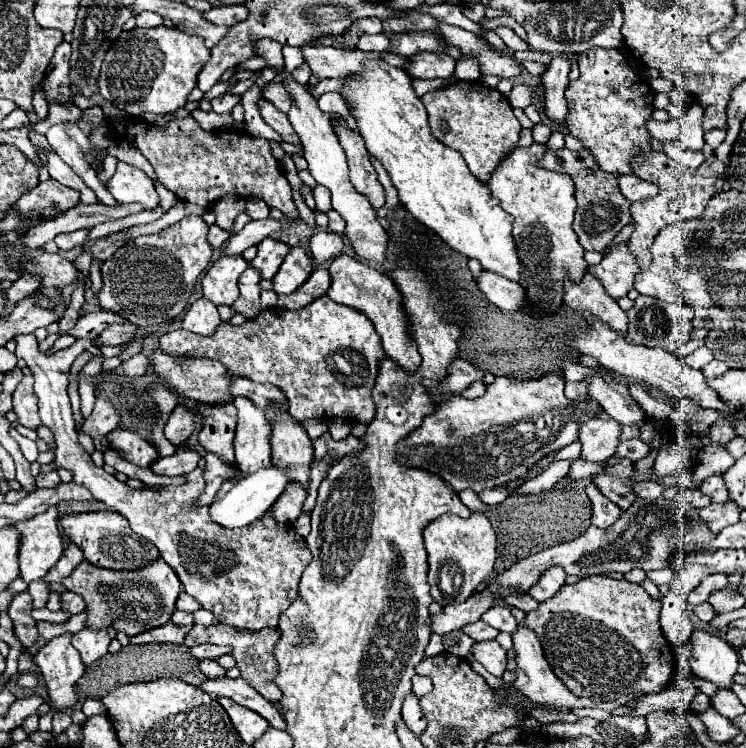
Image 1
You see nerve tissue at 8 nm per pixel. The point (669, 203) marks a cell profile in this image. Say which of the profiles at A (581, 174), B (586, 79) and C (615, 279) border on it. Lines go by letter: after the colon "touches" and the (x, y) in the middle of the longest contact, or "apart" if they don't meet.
A: touches (630, 212)
B: touches (642, 178)
C: touches (634, 254)

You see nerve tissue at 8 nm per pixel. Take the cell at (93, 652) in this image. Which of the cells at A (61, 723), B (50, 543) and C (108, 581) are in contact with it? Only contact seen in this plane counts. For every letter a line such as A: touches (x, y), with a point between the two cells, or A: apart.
A: apart
B: apart
C: touches (101, 628)

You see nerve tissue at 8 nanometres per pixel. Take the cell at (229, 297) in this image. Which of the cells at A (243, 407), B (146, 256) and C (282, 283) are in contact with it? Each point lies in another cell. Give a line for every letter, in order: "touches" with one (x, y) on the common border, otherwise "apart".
A: apart
B: touches (203, 274)
C: apart

